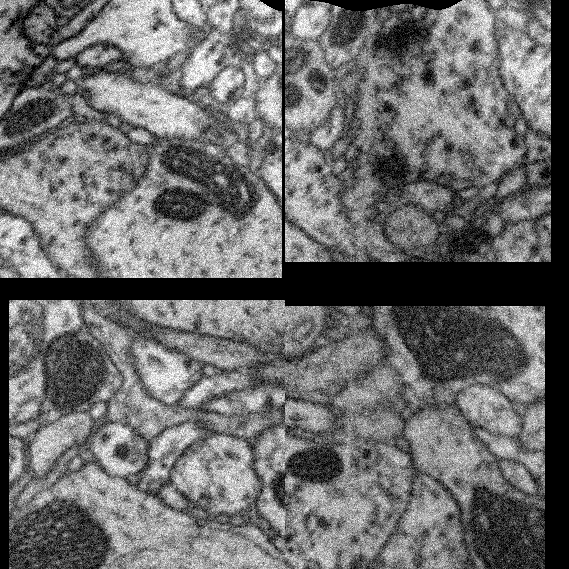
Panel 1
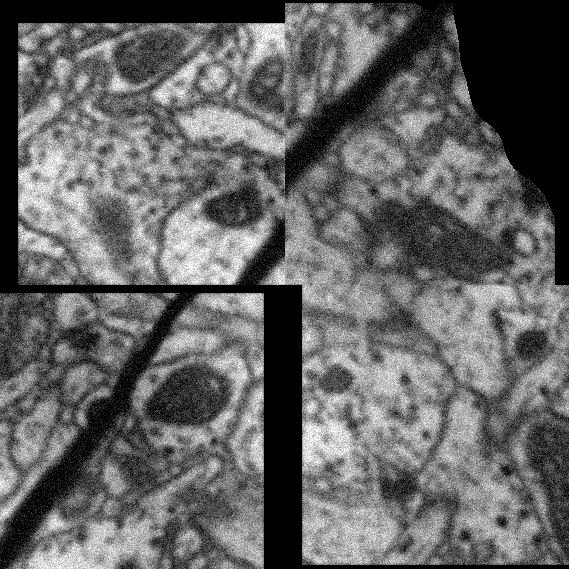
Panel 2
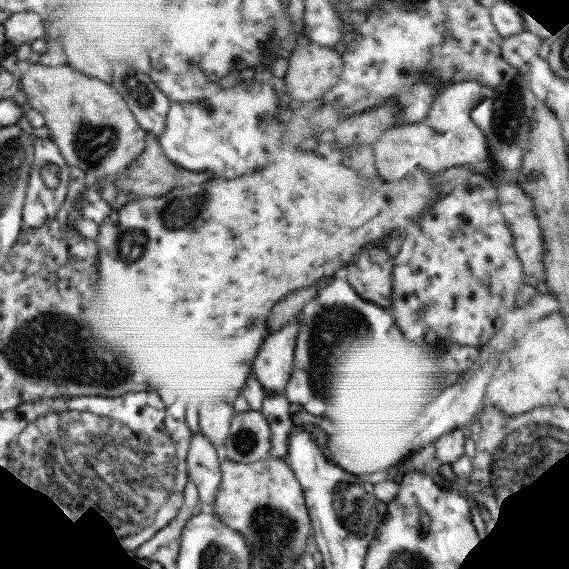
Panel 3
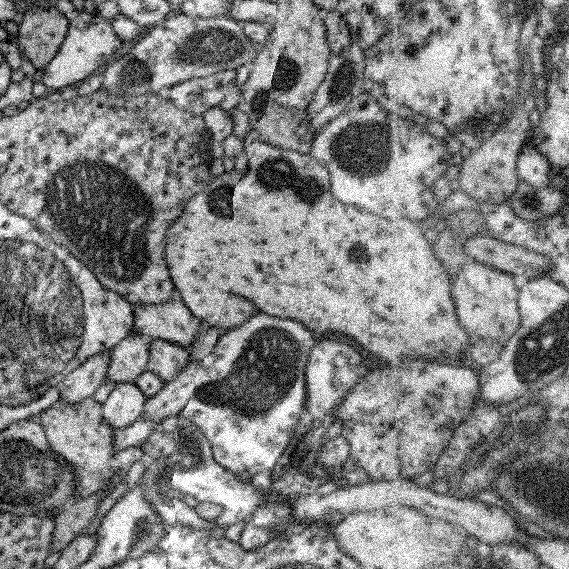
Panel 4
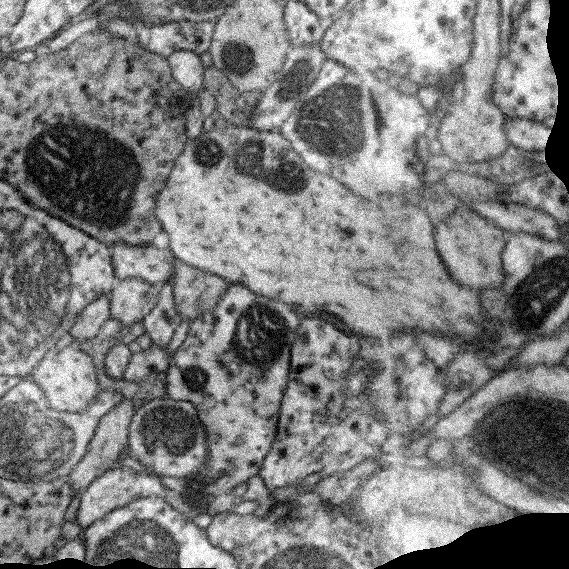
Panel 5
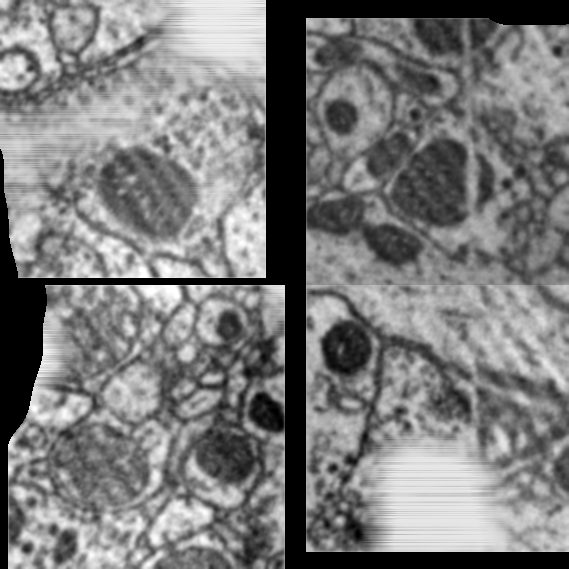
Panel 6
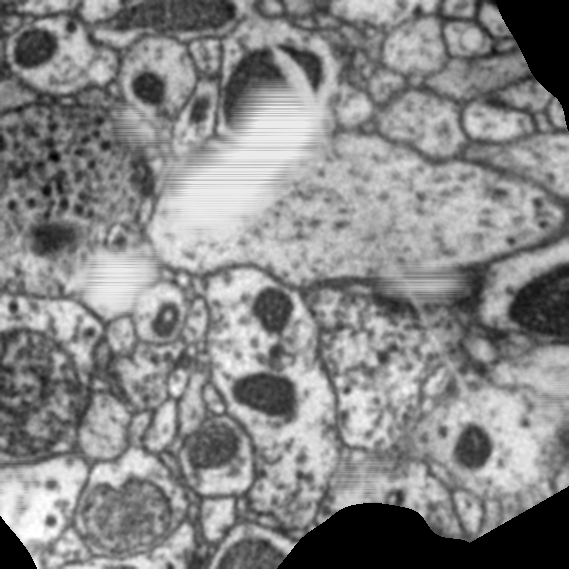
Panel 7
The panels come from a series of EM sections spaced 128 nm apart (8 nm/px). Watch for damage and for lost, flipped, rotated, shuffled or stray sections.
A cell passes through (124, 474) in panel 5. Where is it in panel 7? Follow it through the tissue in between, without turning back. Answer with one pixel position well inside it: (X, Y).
(217, 517)

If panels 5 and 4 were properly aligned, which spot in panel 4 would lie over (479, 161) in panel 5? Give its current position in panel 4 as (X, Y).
(503, 202)

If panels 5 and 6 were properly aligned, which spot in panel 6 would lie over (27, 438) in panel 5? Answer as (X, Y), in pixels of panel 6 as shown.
(95, 461)

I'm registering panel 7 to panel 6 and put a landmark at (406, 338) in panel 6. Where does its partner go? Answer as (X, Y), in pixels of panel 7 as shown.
(323, 276)

